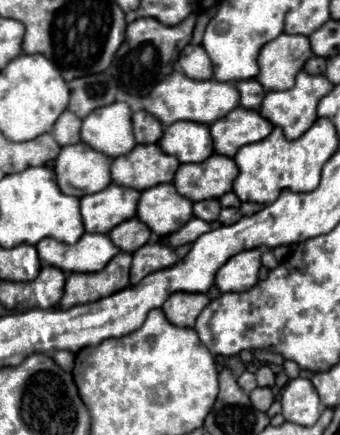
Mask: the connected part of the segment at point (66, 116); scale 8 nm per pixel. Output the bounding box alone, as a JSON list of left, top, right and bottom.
[52,110,82,146]

